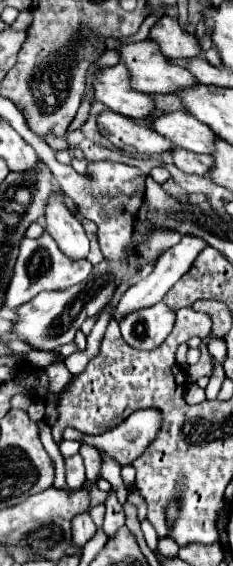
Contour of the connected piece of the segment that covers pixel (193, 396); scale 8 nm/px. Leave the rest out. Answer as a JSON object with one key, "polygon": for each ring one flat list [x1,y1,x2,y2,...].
{"polygon":[[191,383,191,385,187,387,187,393,185,393,185,401,187,401,187,403,201,403,203,399,205,399,205,391,203,391,199,385]]}

